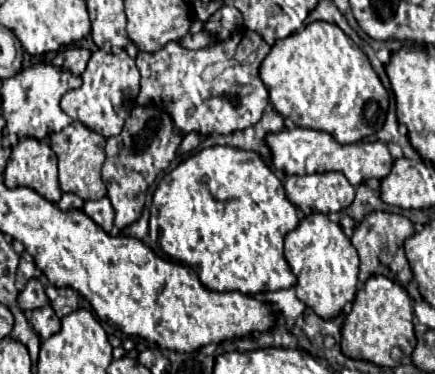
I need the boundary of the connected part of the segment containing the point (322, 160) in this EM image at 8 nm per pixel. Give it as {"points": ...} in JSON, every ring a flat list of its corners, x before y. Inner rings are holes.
{"points":[[284,127,282,131,268,133,264,137,264,143,270,149,270,155,272,155,270,167,274,167,274,171,284,171,286,175,340,171,346,175,346,179,354,187,364,183,370,177,384,179,390,173,390,167,394,161,386,143,382,143,382,141,376,141,376,143,360,141,360,143,340,145,330,133,316,131,316,129,304,129,304,127]]}

